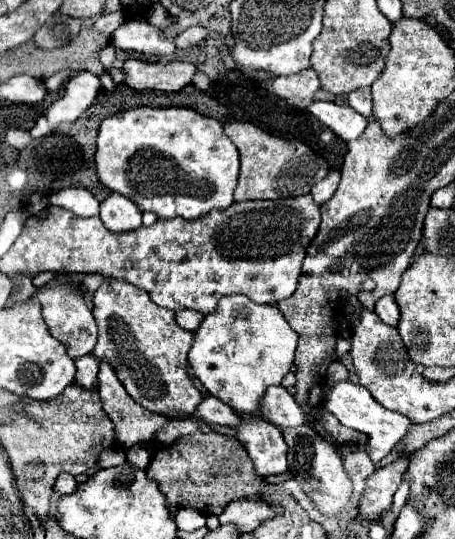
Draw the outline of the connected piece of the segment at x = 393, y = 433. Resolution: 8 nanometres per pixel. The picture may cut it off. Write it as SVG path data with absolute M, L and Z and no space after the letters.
M343 381L343 383L337 383L331 387L329 395L325 397L323 401L323 407L333 413L341 425L345 427L351 427L351 429L357 429L361 433L365 433L369 437L369 445L365 447L367 455L377 463L381 461L385 455L389 455L389 451L395 447L395 443L401 441L401 437L407 433L409 425L411 425L411 419L399 415L399 413L393 413L389 409L385 409L383 405L379 405L371 393L361 387L361 385L353 385L349 381Z

